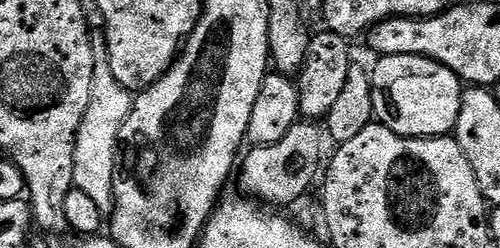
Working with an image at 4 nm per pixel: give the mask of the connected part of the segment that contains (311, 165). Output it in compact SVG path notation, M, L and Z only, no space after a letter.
M301 122L292 127L290 134L286 134L286 138L282 138L282 142L274 142L270 146L249 147L247 149L247 152L249 151L248 157L246 157L246 152L242 160L242 167L238 172L238 180L240 176L240 184L245 188L243 191L249 197L255 198L257 201L263 202L268 206L276 206L272 204L292 204L295 200L302 199L307 194L308 187L315 182L316 175L319 172L321 175L322 172L322 160L320 164L320 136L322 140L322 132L321 129L319 132L316 128L319 127L315 123Z

